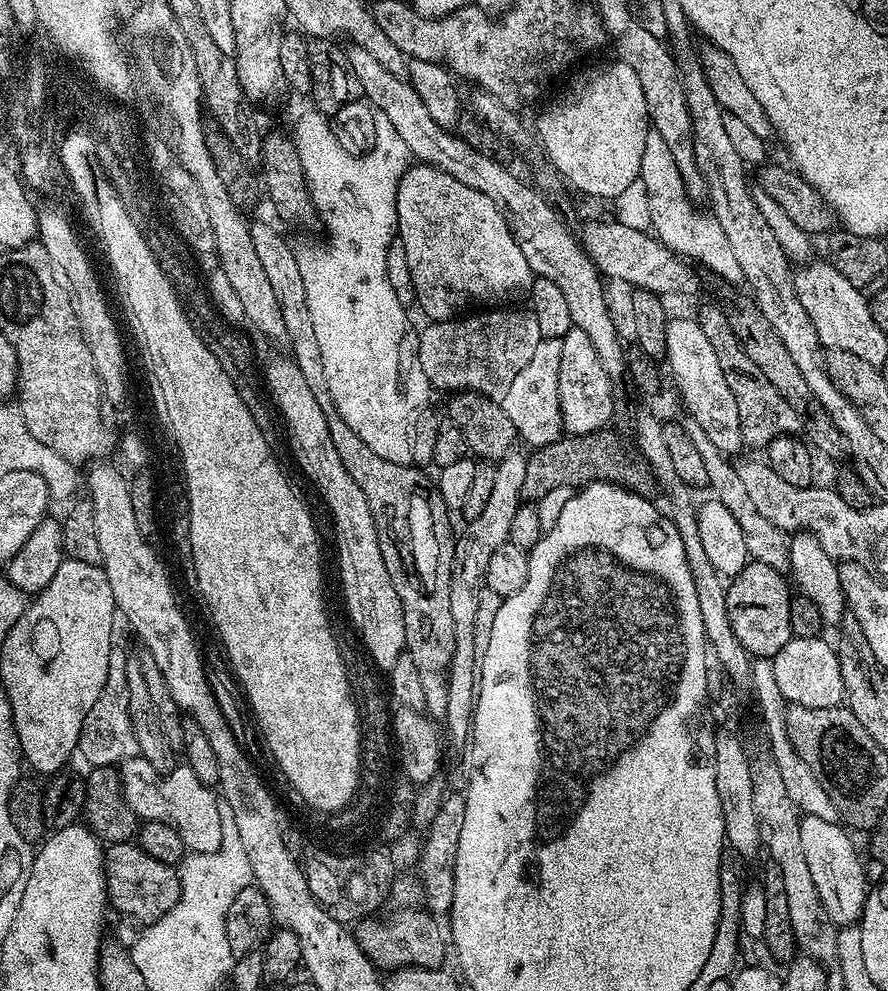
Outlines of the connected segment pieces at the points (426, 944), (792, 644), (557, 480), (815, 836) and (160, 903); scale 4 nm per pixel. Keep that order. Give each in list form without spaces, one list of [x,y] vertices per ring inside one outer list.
[[[405,907],[403,910],[393,911],[393,916],[388,916],[385,920],[372,920],[376,918],[365,918],[355,925],[354,935],[360,948],[377,969],[395,970],[405,966],[415,966],[418,968],[435,968],[443,965],[444,960],[444,944],[446,948],[446,936],[440,933],[437,917],[423,907]]]
[[[793,636],[776,656],[771,657],[774,666],[774,678],[778,681],[778,690],[782,690],[788,704],[801,704],[807,708],[838,708],[845,703],[844,687],[842,686],[842,670],[838,666],[836,649],[820,636],[800,638]]]
[[[611,427],[600,428],[597,432],[588,432],[585,436],[565,435],[563,438],[554,441],[553,444],[547,444],[541,448],[535,449],[528,456],[526,462],[526,478],[523,479],[521,497],[528,502],[539,502],[550,490],[559,488],[575,489],[577,486],[587,486],[590,484],[599,484],[601,482],[611,482],[624,488],[628,492],[638,494],[642,498],[654,501],[658,495],[656,480],[651,473],[650,466],[644,461],[640,454],[633,454],[624,449],[624,440],[618,433],[612,432]]]
[[[804,816],[800,821],[800,829],[802,850],[806,854],[806,863],[810,866],[810,878],[814,878],[814,887],[818,890],[818,898],[822,900],[826,914],[837,926],[855,925],[868,901],[870,880],[868,884],[864,864],[860,861],[851,838],[847,836],[849,833],[837,821],[813,816]]]
[[[139,843],[109,844],[104,853],[104,877],[108,887],[108,903],[124,916],[151,922],[162,918],[180,900],[180,873],[158,858],[150,858],[140,849]]]

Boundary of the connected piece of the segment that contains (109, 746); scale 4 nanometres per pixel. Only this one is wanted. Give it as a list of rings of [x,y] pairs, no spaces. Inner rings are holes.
[[[120,646],[113,647],[110,654],[110,666],[106,670],[106,686],[102,686],[102,694],[98,694],[98,702],[90,706],[90,714],[86,714],[86,722],[82,722],[78,752],[89,760],[92,768],[101,768],[107,764],[119,766],[125,760],[140,754],[138,738],[130,722],[130,689],[126,686],[128,658],[127,651],[123,652]]]

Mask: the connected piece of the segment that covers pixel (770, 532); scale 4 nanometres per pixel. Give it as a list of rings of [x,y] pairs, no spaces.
[[[691,418],[685,419],[683,426],[686,434],[690,434],[690,438],[694,441],[694,446],[702,453],[708,475],[707,487],[712,488],[711,495],[720,500],[722,506],[726,506],[726,510],[730,510],[730,514],[734,514],[734,519],[738,522],[743,537],[746,538],[746,550],[749,557],[758,562],[766,562],[766,566],[774,566],[774,570],[787,573],[790,562],[789,537],[781,528],[774,526],[774,522],[768,521],[754,506],[754,501],[746,491],[746,485],[742,482],[742,478],[738,478],[733,461],[728,461],[731,459],[725,453],[720,452],[718,446],[714,446],[714,442],[710,442],[710,438],[706,438],[706,430],[702,430],[702,426]]]

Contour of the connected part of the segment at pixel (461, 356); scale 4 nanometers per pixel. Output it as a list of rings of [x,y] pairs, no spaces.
[[[520,306],[480,310],[463,318],[425,323],[425,328],[419,329],[416,345],[418,362],[422,362],[429,385],[433,389],[449,388],[447,391],[452,394],[477,392],[493,398],[504,397],[514,377],[534,358],[542,338],[538,318],[534,318],[531,310],[523,312],[516,307]]]

